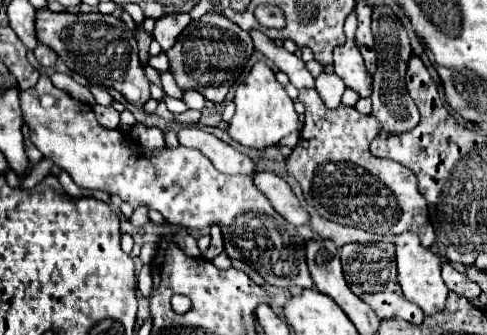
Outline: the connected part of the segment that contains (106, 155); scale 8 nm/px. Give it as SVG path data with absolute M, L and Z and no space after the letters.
M46 74L40 76L38 84L20 92L20 104L24 112L24 122L30 126L30 142L42 152L44 158L52 160L58 168L66 170L76 186L86 190L102 190L118 194L132 208L144 206L158 210L168 222L184 226L192 232L200 232L210 224L218 224L222 228L222 236L226 242L226 254L230 260L242 260L252 266L270 286L282 288L312 288L314 282L310 278L306 266L306 240L300 236L298 228L286 222L272 206L270 200L254 186L250 176L228 176L214 168L214 164L202 156L198 150L190 150L184 146L164 148L164 150L148 150L140 146L130 134L122 130L106 130L98 124L92 108L88 104L78 102L64 90L56 88Z

